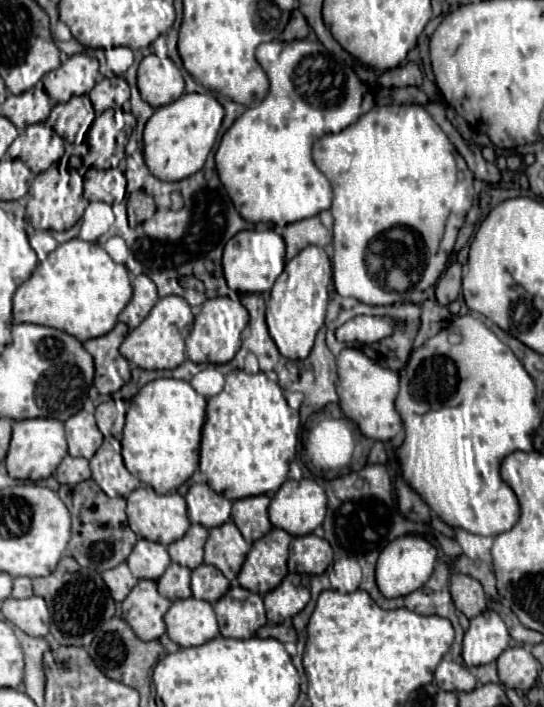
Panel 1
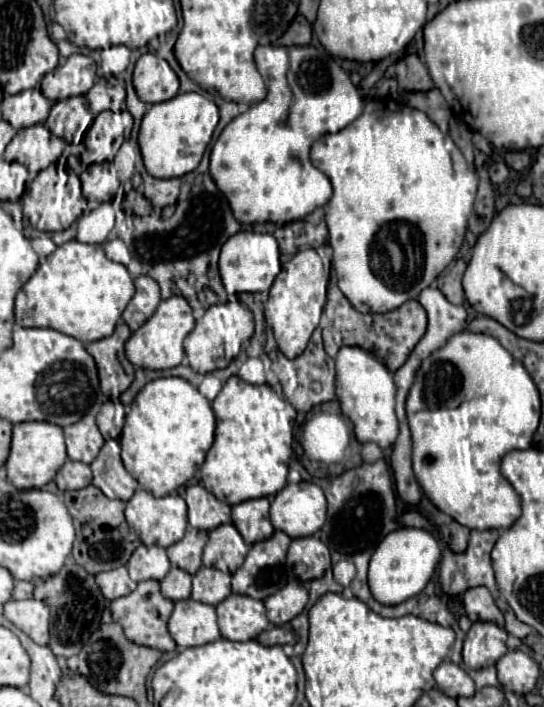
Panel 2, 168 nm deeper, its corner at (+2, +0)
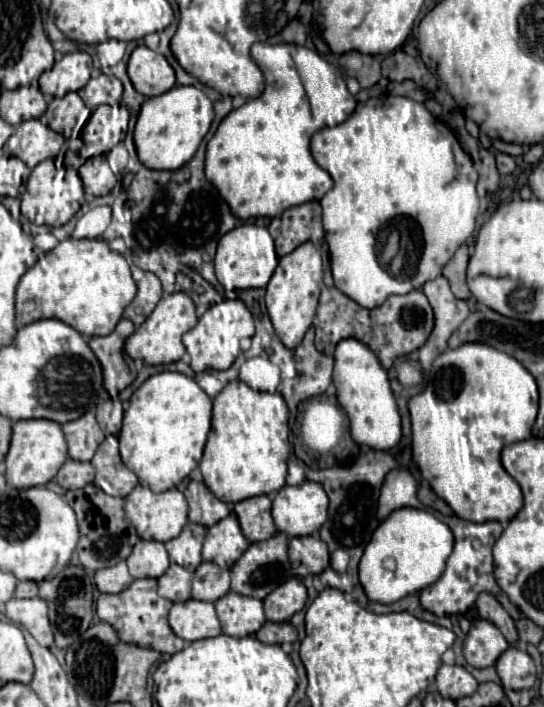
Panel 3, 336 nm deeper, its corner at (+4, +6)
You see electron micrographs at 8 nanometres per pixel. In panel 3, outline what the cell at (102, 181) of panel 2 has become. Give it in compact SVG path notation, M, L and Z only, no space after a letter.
M95 156L89 158L81 168L79 168L79 176L83 180L83 188L85 194L89 198L97 198L97 196L105 196L113 190L113 186L117 184L115 174L111 172L107 158L105 156Z

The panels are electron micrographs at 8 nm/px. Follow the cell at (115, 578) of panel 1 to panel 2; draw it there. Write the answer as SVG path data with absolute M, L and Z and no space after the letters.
M119 566L111 572L101 572L99 576L95 576L95 582L97 586L101 588L103 596L107 600L115 600L115 598L121 598L121 596L127 596L129 592L135 590L135 582L129 578L127 574L127 568L125 566Z

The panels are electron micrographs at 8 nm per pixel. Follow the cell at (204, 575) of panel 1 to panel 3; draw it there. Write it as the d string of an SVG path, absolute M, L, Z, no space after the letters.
M203 562L193 574L193 598L217 602L229 592L229 570L221 570L213 562Z

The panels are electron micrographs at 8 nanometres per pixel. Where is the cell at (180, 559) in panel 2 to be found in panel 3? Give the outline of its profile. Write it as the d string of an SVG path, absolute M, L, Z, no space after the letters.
M189 522L177 538L173 538L165 544L171 562L185 566L189 572L195 572L195 568L203 560L201 558L201 546L203 546L205 532L207 530L203 526Z

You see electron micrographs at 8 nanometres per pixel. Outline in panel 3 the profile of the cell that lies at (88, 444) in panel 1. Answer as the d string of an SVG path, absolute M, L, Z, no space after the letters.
M91 412L83 414L81 418L77 418L73 422L67 422L63 426L63 434L69 444L69 456L73 460L81 460L81 462L91 460L95 450L99 448L99 444L105 440L105 434L99 428L99 424Z

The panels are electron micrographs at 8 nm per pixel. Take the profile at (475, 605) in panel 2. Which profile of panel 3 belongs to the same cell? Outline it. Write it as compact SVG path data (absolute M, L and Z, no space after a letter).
M487 592L479 594L479 598L477 598L477 612L479 612L481 618L493 622L505 634L505 638L507 638L507 642L511 646L517 646L519 636L517 636L515 622L491 594L487 594Z

